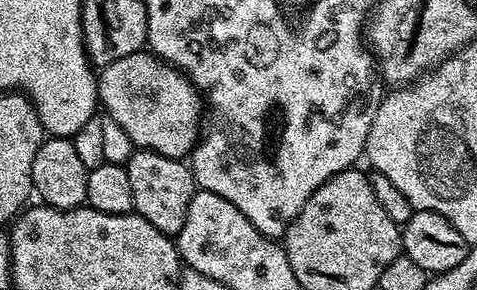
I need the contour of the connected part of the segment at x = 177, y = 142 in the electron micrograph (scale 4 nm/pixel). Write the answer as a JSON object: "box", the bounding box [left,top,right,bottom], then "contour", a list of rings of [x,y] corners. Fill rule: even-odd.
{"box":[97,50,203,160],"contour":[[[142,50],[135,54],[127,54],[127,58],[119,58],[119,62],[104,65],[97,76],[97,98],[103,112],[105,108],[104,115],[123,126],[134,149],[158,152],[167,158],[179,160],[188,157],[197,145],[199,133],[203,128],[203,97],[174,64],[159,59],[152,51]]]}

